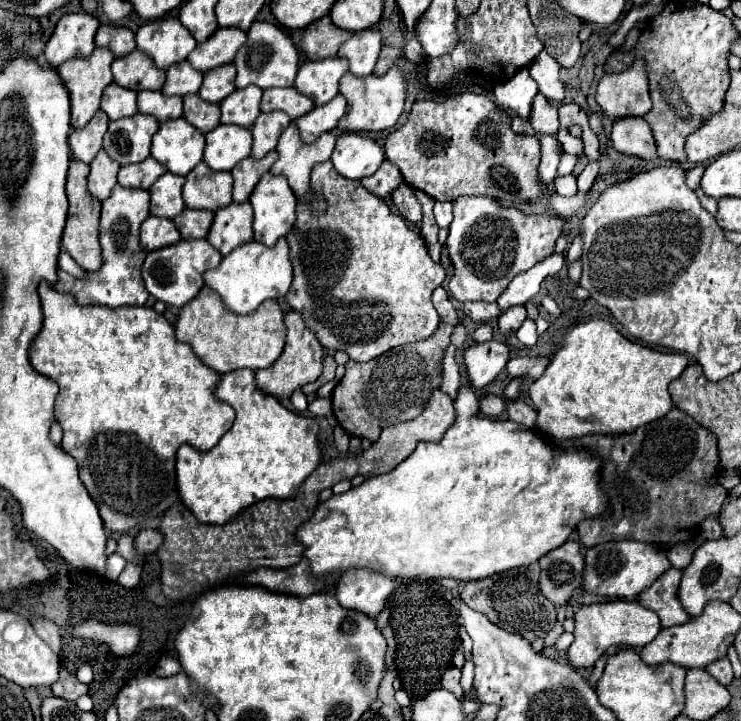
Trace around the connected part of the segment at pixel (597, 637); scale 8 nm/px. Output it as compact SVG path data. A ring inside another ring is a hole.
M608 600L608 602L594 602L582 606L576 616L574 628L574 642L568 648L568 662L574 668L590 668L596 660L610 648L610 646L632 646L642 648L654 640L660 632L660 618L656 612L640 606L632 600Z

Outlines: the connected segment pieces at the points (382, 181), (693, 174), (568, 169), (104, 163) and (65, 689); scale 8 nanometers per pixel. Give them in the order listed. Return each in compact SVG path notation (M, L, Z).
M384 160L384 164L376 170L374 176L362 178L362 184L370 192L374 192L376 196L380 196L380 198L388 198L400 186L400 182L404 182L400 170L392 162L388 162L388 160Z
M702 164L702 166L694 166L694 168L690 168L688 172L686 172L686 182L688 182L688 186L690 188L698 188L698 184L700 184L700 180L702 180L702 174L704 174L704 170L706 170L706 166Z
M563 153L558 166L558 176L569 175L573 172L577 164L577 156Z
M100 150L90 164L88 190L92 192L92 196L96 196L98 200L106 200L110 196L112 188L118 184L118 180L116 180L118 170L120 170L120 164L116 160L112 160L104 150Z
M60 668L58 682L52 684L52 694L70 702L76 702L80 696L88 694L88 684L82 684L76 676L68 674L66 668Z

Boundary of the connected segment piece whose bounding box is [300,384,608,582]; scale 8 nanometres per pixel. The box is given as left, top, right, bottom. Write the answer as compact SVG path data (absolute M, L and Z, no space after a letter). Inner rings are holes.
M464 384L460 388L460 394L458 394L454 406L458 412L458 420L452 428L448 428L448 432L444 434L444 438L440 442L420 442L416 446L416 450L400 466L396 466L392 472L368 478L360 486L350 488L344 494L336 494L328 502L318 506L314 518L308 520L300 528L300 542L306 548L304 558L310 560L314 576L324 578L324 576L334 574L338 570L346 572L348 568L376 568L380 572L386 572L392 578L398 578L398 576L418 578L418 576L422 576L422 578L454 578L458 582L480 580L480 578L488 578L488 576L504 572L504 570L512 570L518 566L530 566L530 564L538 562L544 554L562 546L568 540L568 536L572 534L572 530L582 520L598 518L608 510L608 496L600 488L602 462L598 458L594 458L588 450L578 450L578 448L568 448L568 450L564 448L562 450L558 444L546 442L538 432L528 430L522 424L516 424L512 420L490 420L490 418L476 416L478 398L476 398L474 390L470 388L470 384Z

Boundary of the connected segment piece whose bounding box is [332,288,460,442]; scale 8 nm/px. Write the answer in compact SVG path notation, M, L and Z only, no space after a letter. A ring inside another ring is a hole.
M436 288L432 302L440 314L440 328L436 334L432 334L432 338L392 348L390 352L370 362L350 360L346 364L346 374L332 394L332 406L336 420L348 434L376 442L384 428L420 416L432 392L440 388L442 358L446 348L450 346L450 336L454 328L460 324L460 320L444 288Z

